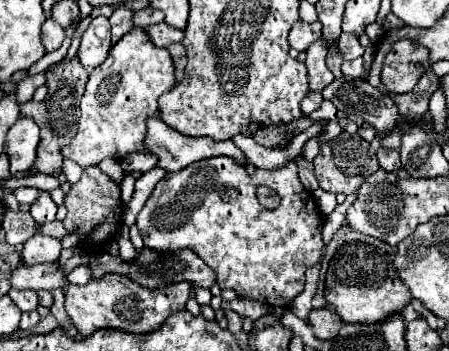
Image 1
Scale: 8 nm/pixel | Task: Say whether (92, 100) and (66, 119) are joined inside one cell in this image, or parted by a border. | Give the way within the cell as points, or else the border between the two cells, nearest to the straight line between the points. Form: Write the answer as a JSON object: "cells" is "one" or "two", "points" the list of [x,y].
{"cells":"two","points":[[64,147],[76,135],[77,121],[80,121],[81,116],[80,102],[84,95],[89,73]]}

